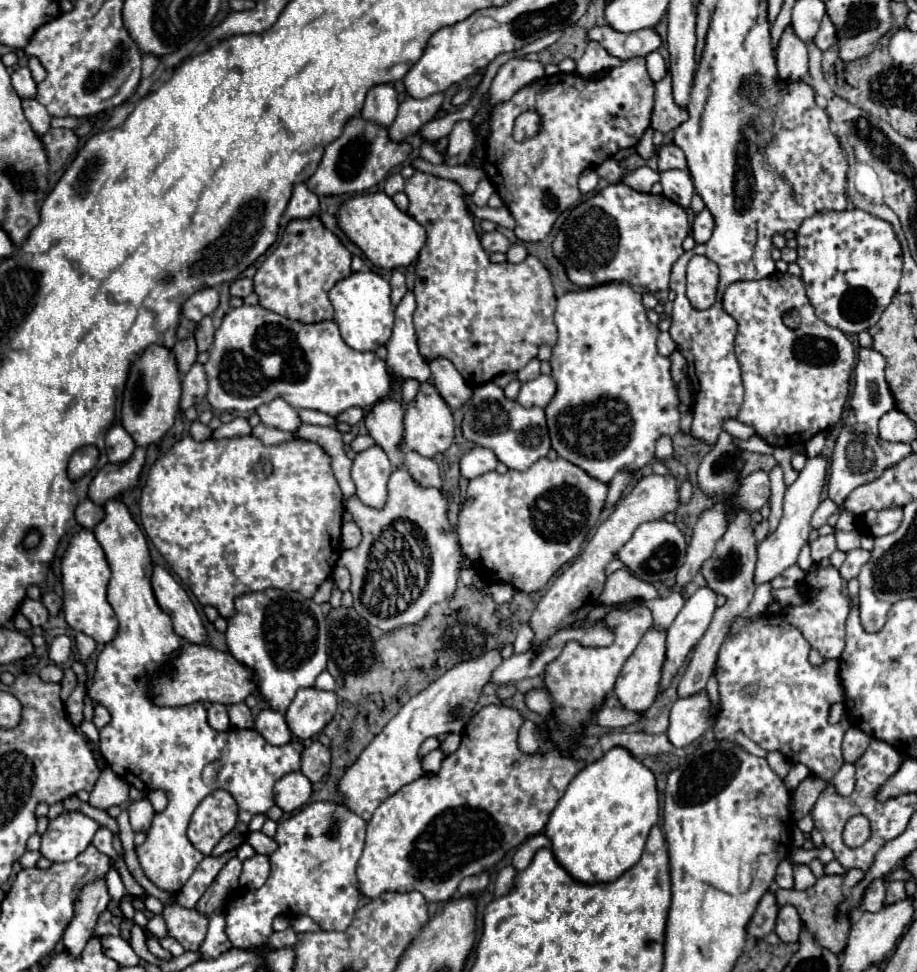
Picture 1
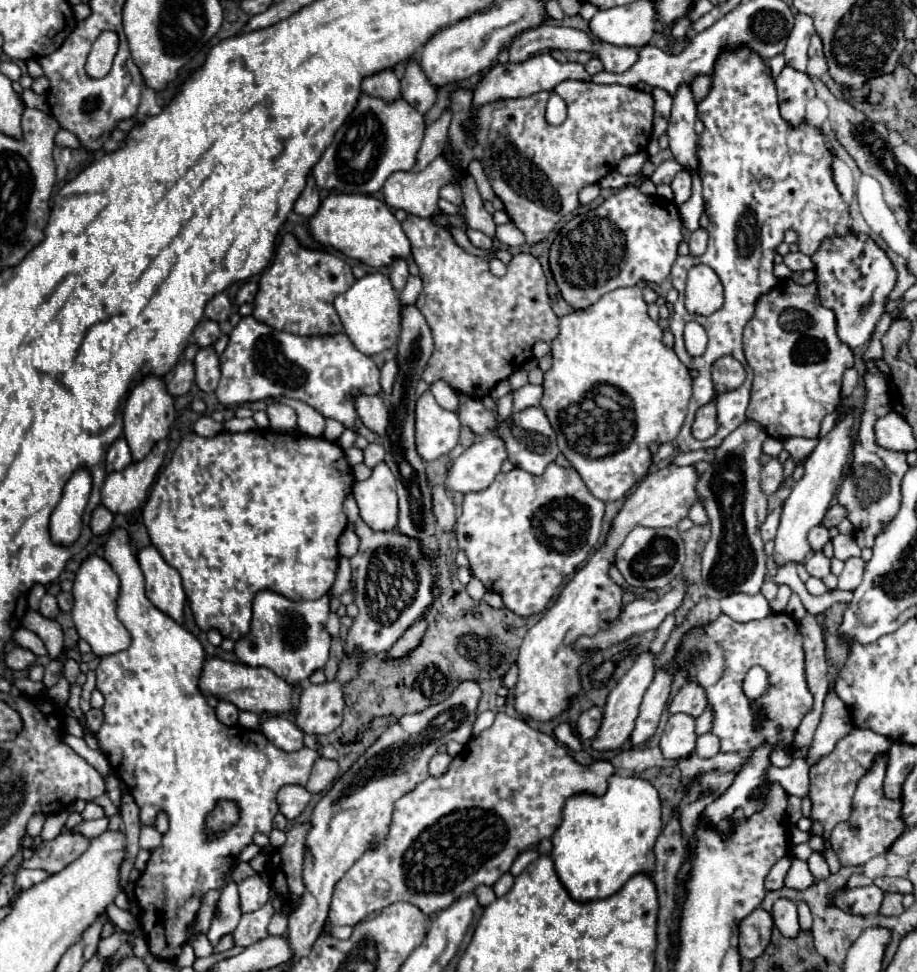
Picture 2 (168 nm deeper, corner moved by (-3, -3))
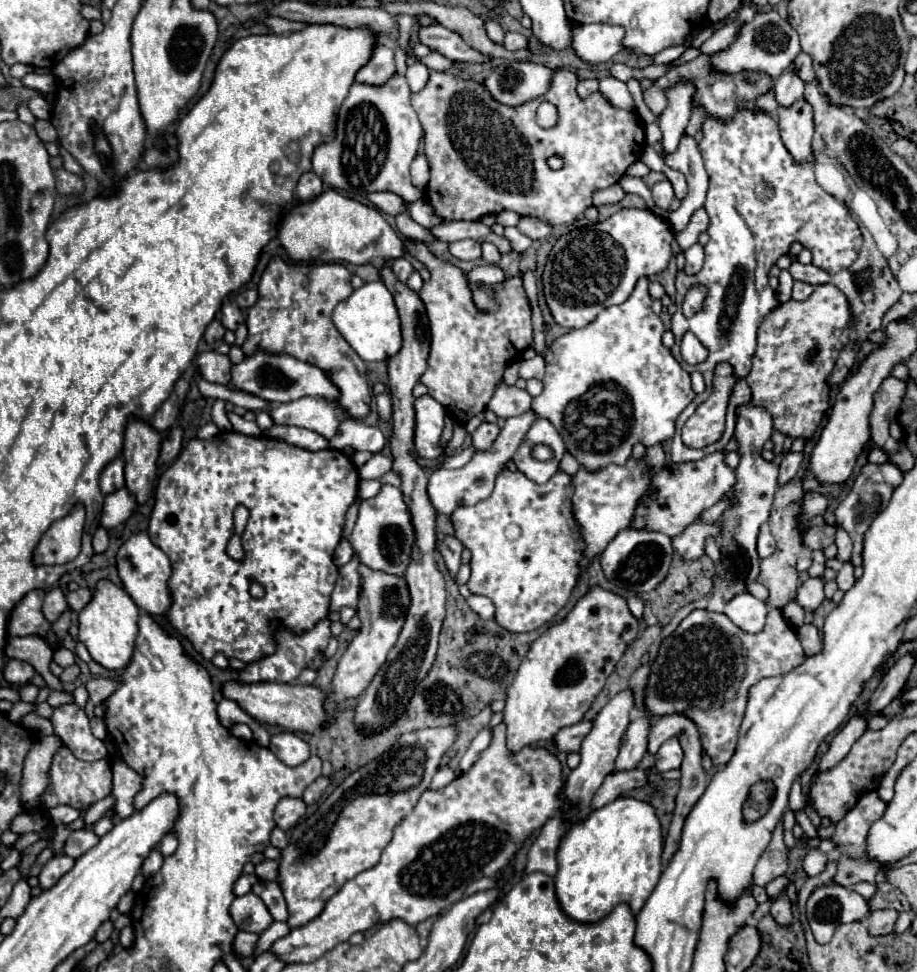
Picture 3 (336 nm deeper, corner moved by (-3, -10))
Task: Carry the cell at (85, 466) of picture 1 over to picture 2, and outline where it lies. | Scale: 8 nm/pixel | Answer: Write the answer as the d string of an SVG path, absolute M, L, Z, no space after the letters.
M79 467L65 483L61 503L51 515L51 539L59 545L71 545L81 531L81 515L91 493L91 473Z

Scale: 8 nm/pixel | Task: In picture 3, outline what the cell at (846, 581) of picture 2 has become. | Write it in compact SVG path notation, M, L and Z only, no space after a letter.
M845 562L843 568L837 572L837 584L841 584L841 590L849 590L849 584L855 584L855 576L853 576L853 566L851 562Z

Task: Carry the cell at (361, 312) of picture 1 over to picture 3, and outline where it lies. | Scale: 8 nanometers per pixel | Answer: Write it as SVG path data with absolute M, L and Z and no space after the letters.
M381 280L363 284L357 288L347 300L339 302L333 312L333 322L341 336L349 342L349 346L365 360L377 362L395 356L401 350L401 328L399 328L399 314L393 302L391 292L385 288Z

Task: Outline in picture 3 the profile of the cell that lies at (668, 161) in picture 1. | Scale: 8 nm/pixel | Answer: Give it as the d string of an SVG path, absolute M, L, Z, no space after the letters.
M667 180L663 182L657 182L653 188L651 188L651 194L653 194L653 200L659 208L669 208L671 200L673 200L673 188Z

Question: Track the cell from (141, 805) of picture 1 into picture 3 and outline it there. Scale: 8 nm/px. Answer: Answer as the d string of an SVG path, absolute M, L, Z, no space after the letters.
M155 848L147 858L145 858L145 862L143 862L143 876L145 876L145 880L149 880L151 876L155 876L157 872L159 872L159 868L161 868L161 864L163 864L163 856L161 856L161 852Z

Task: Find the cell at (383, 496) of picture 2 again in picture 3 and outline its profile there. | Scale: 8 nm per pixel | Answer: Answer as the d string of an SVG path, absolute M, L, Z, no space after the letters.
M385 484L379 492L379 496L371 500L363 500L359 506L359 516L355 522L355 528L349 538L357 558L361 564L365 564L371 570L379 570L385 574L405 576L407 566L411 564L411 552L415 544L415 530L411 524L409 508L403 500L403 494L399 488Z

